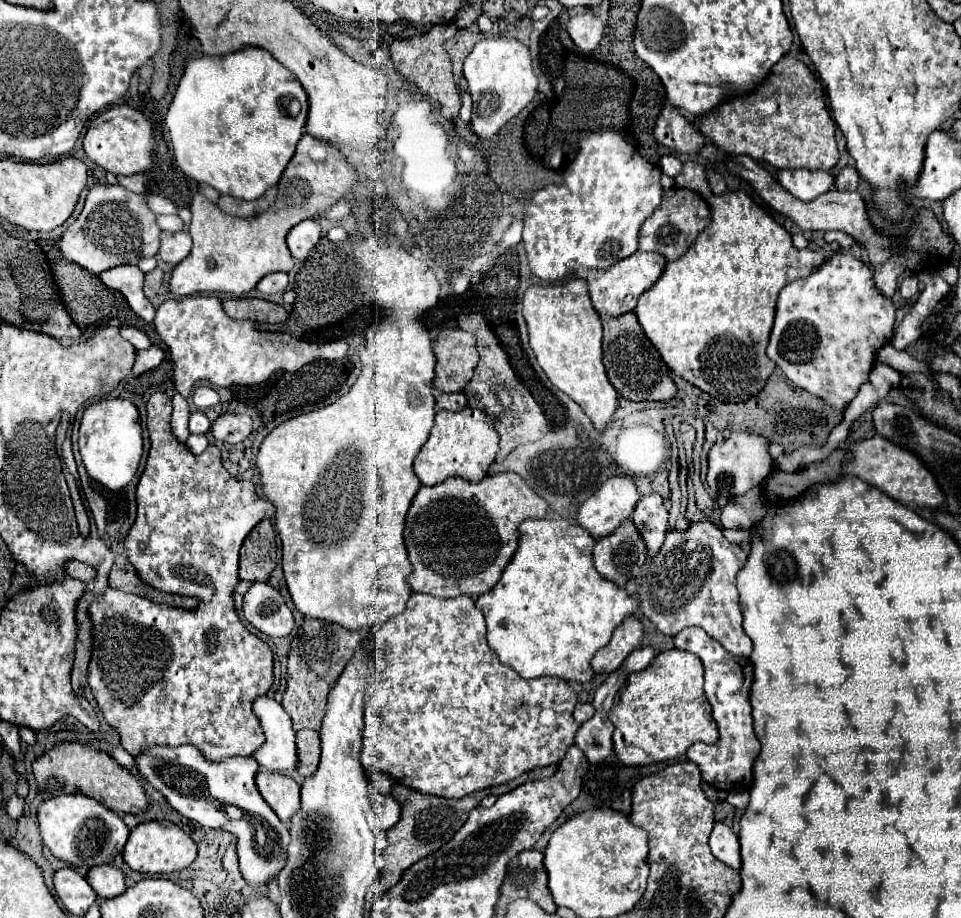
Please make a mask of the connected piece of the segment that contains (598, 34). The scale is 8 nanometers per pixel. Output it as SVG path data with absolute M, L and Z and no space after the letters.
M581 13L569 19L567 33L581 53L591 53L603 37L603 23L593 13Z

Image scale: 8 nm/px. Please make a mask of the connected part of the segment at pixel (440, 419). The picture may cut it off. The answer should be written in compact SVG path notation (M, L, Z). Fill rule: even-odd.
M465 407L457 413L443 409L437 411L429 439L415 459L415 475L423 485L437 485L449 477L463 477L475 483L487 475L487 469L495 461L497 451L499 435L487 413L473 407Z

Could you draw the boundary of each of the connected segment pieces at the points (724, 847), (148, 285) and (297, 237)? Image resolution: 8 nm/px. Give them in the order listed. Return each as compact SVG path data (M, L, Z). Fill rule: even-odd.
M715 823L711 839L711 853L725 863L727 867L733 867L735 871L741 869L741 853L739 853L739 837L725 825L725 823Z
M153 269L151 273L147 273L145 275L145 295L153 297L159 291L161 283L163 283L163 271L161 269Z
M305 219L303 223L295 225L287 235L287 245L291 255L295 259L305 259L319 241L319 237L321 237L321 227L315 219Z

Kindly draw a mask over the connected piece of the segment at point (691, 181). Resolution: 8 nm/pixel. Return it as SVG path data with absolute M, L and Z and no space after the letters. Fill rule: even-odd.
M685 163L681 173L675 177L675 185L677 187L687 187L691 191L701 193L705 199L709 199L713 193L709 189L709 183L705 179L705 167L697 165L697 163Z

